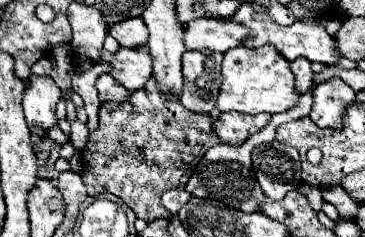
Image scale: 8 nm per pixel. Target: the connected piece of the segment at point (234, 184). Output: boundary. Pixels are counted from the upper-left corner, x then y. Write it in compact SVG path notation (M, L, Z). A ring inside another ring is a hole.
M313 85L310 90L303 94L298 102L298 105L294 106L288 113L278 113L272 117L272 123L270 127L262 129L260 133L252 135L246 143L242 145L228 145L228 143L218 143L214 147L210 147L206 151L206 155L200 159L194 175L188 179L186 183L186 191L194 197L204 197L204 199L218 199L230 207L236 207L240 211L256 211L260 207L260 203L264 201L264 191L260 189L260 185L256 183L256 175L252 173L252 151L254 147L258 147L260 143L264 141L272 141L274 139L274 129L280 125L280 123L286 123L286 121L293 121L308 116L313 104L312 92L316 85Z

